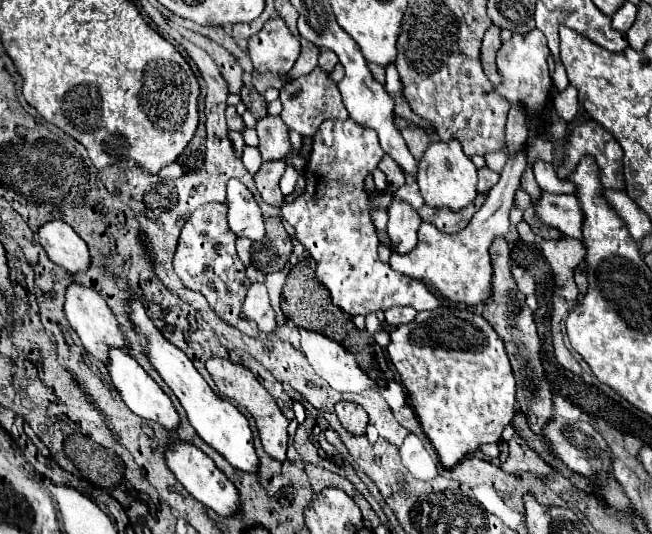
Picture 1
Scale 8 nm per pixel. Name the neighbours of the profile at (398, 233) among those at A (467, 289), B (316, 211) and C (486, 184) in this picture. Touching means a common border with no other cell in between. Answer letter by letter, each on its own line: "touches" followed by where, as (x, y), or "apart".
A: touches (414, 244)
B: touches (404, 201)
C: apart

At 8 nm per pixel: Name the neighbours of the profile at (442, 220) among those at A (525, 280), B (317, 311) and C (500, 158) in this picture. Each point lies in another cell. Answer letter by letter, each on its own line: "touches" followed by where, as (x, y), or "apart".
A: apart
B: apart
C: apart

